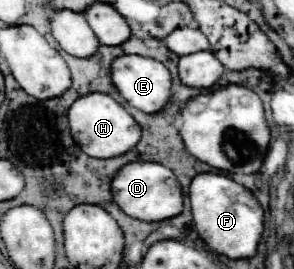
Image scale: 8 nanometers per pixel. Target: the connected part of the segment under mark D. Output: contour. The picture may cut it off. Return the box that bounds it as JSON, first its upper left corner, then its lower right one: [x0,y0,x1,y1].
[112,161,184,221]

